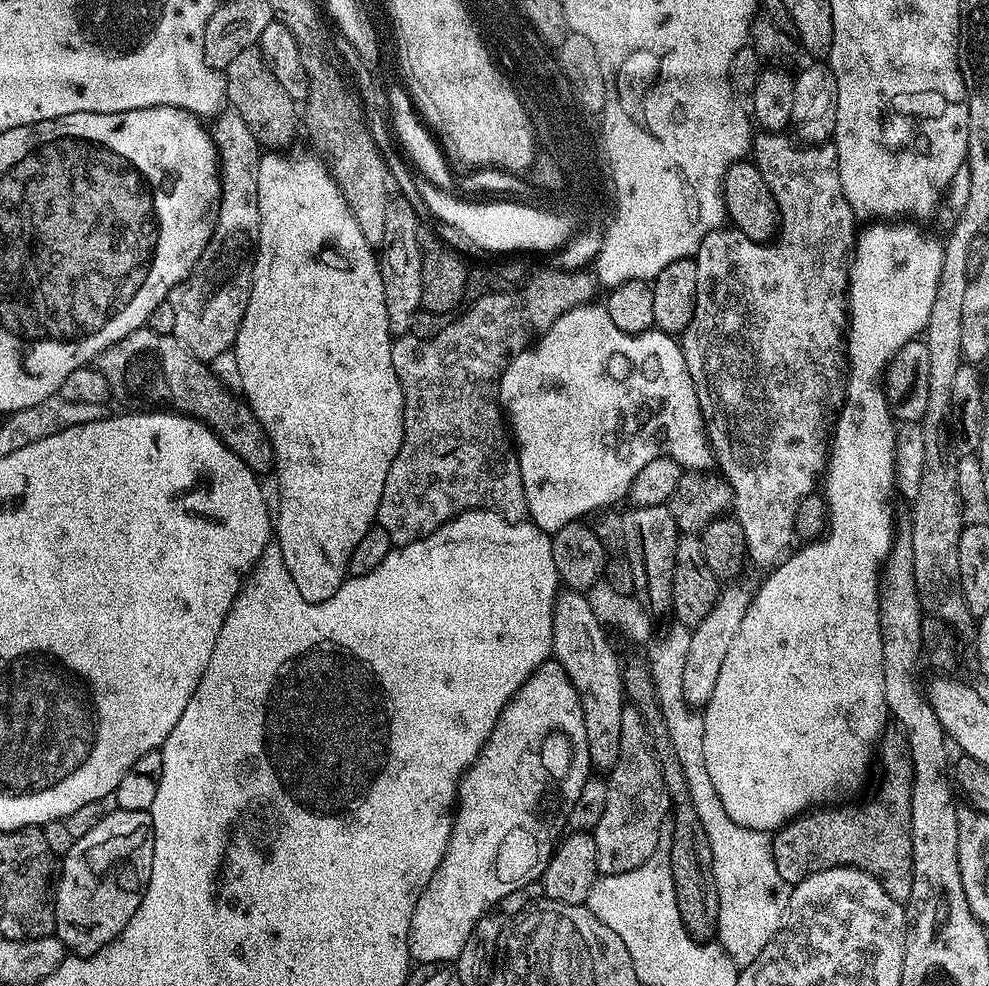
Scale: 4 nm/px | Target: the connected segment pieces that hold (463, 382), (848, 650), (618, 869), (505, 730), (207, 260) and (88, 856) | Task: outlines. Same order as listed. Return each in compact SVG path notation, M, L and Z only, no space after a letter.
M537 271L523 290L514 290L511 296L491 294L476 307L449 319L448 325L429 340L417 340L411 334L393 339L394 374L398 374L404 399L404 433L402 446L398 446L394 462L390 462L390 474L386 474L386 486L382 486L382 498L376 511L376 524L390 534L392 545L421 540L461 512L497 512L515 524L527 517L520 458L500 407L500 375L520 351L539 340L562 314L597 299L598 281L591 271L565 271Z
M874 222L868 228L859 233L854 241L854 251L850 257L850 267L848 269L848 327L846 329L846 387L844 390L844 404L840 408L840 415L835 417L834 431L830 436L830 451L828 454L828 463L826 465L826 475L822 480L822 495L828 501L828 528L815 542L805 543L804 548L800 548L796 553L793 551L787 558L781 559L775 565L776 568L764 580L764 585L760 589L752 592L752 601L746 610L746 614L742 617L742 622L738 622L738 634L734 634L734 642L730 642L730 650L726 650L726 659L722 662L722 671L718 673L718 682L714 682L714 694L710 694L710 702L704 705L702 715L704 718L704 733L702 734L702 750L706 750L706 774L710 774L710 782L714 782L714 790L718 790L718 798L722 798L722 806L726 806L726 814L730 814L730 818L734 818L734 822L738 822L738 826L749 828L750 830L758 830L759 832L775 833L777 830L789 824L790 821L798 816L804 815L809 810L815 810L821 806L832 806L840 802L848 802L853 799L852 796L864 784L864 779L868 776L868 763L873 763L874 753L877 751L880 736L884 732L884 727L890 722L890 713L886 706L886 686L884 685L884 671L882 670L882 634L880 633L880 581L882 579L882 565L888 559L888 551L892 548L894 539L894 527L892 528L892 512L888 509L888 499L894 496L894 481L896 478L896 459L894 458L895 448L895 425L894 417L888 408L888 400L884 396L881 376L887 367L893 353L901 348L907 340L915 340L925 331L927 326L927 318L930 316L930 310L934 307L934 290L938 290L938 274L942 274L942 254L944 253L943 243L938 239L931 240L930 237L918 232L910 222Z
M625 706L622 710L622 743L618 746L618 762L607 773L606 806L599 819L592 837L596 843L596 866L605 876L626 874L626 870L638 870L654 850L661 847L660 831L665 828L670 816L670 797L664 775L660 769L660 760L656 756L656 749L652 746L652 734L648 730L648 723L640 709L635 706Z
M549 658L545 660L541 668L537 668L533 672L530 679L512 695L508 705L500 711L500 716L496 719L496 724L492 727L492 732L484 741L484 745L481 746L480 752L477 753L476 760L465 769L464 775L460 778L458 803L454 808L450 842L446 846L442 862L436 868L434 878L430 878L430 882L422 890L422 894L414 906L414 914L410 918L408 955L417 965L455 962L458 954L462 954L462 946L466 946L466 938L470 938L474 926L482 917L489 915L499 905L500 900L506 898L506 894L514 894L514 890L527 884L537 883L543 877L548 860L555 852L556 845L564 832L567 816L574 809L578 796L582 794L583 784L590 779L591 768L590 750L586 746L586 738L584 737L584 719L582 718L580 699L570 682L570 678L566 678L566 674L561 672L560 665L556 663L555 659Z
M225 110L211 125L212 141L218 149L220 162L220 209L206 250L180 284L168 294L174 306L172 335L190 354L199 360L215 362L235 345L238 326L246 314L246 302L252 289L252 271L256 265L256 243L260 237L258 214L258 162L262 155L260 143L250 134L250 126L238 113Z
M138 810L119 811L105 815L102 822L98 822L98 826L94 826L94 830L90 830L90 834L82 834L82 838L78 838L72 848L63 856L62 867L58 872L58 879L54 884L56 894L56 930L54 935L64 943L65 949L69 953L78 956L94 956L98 950L102 950L110 943L111 940L117 939L120 931L130 922L130 918L136 916L136 911L141 902L144 901L144 892L148 885L152 883L152 863L154 862L154 826L152 825L151 811L139 812Z

